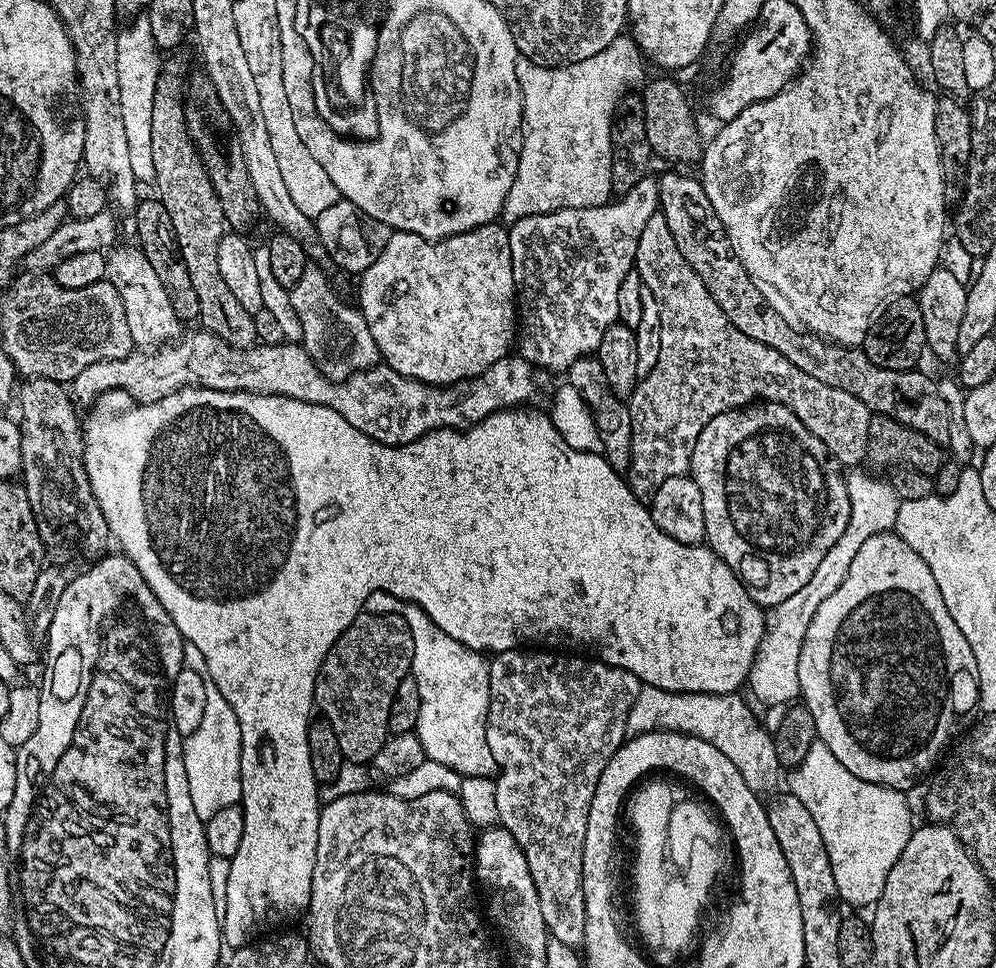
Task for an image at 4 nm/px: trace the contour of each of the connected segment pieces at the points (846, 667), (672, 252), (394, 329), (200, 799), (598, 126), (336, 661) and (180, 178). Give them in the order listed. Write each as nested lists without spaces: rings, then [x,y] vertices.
[[[889,531],[875,535],[862,544],[858,554],[854,554],[854,562],[850,562],[850,570],[842,586],[838,586],[838,590],[834,590],[834,594],[830,594],[830,598],[826,598],[822,606],[818,606],[810,622],[810,630],[806,630],[806,642],[802,642],[802,654],[798,658],[798,682],[802,704],[813,715],[819,743],[825,744],[830,754],[834,754],[834,758],[838,758],[838,762],[842,762],[842,766],[850,770],[850,774],[866,782],[901,790],[907,789],[907,784],[915,776],[922,775],[928,767],[931,769],[937,763],[938,757],[945,751],[944,743],[947,742],[956,719],[966,715],[972,707],[975,709],[980,699],[974,650],[970,650],[970,642],[966,642],[962,630],[958,630],[954,618],[950,618],[950,610],[946,610],[946,602],[942,602],[942,594],[938,590],[938,584],[934,582],[934,576],[930,574],[930,568],[909,541],[901,540]]]
[[[659,211],[652,215],[650,222],[646,222],[646,230],[642,230],[642,238],[638,238],[634,271],[640,275],[640,283],[650,290],[650,294],[654,294],[662,320],[662,346],[658,362],[654,362],[654,370],[650,370],[650,374],[637,383],[628,404],[632,419],[632,473],[627,473],[626,479],[639,500],[651,501],[652,495],[658,486],[662,486],[662,482],[666,482],[666,478],[685,475],[691,469],[692,451],[698,442],[698,434],[702,434],[702,430],[715,416],[756,401],[785,404],[800,419],[802,426],[806,426],[810,434],[825,444],[829,454],[841,466],[863,465],[860,463],[870,445],[868,431],[873,413],[854,394],[846,394],[846,390],[818,382],[818,378],[806,374],[806,370],[798,370],[790,358],[782,358],[778,350],[762,342],[754,342],[754,338],[746,338],[746,334],[742,334],[742,330],[738,330],[738,326],[734,326],[730,318],[722,314],[722,306],[718,306],[690,262],[682,258],[682,250],[678,250],[678,242],[674,242],[674,234],[670,234],[670,226],[666,226],[666,218]]]
[[[493,222],[491,224],[483,224],[477,228],[471,228],[468,232],[460,232],[457,236],[446,236],[443,240],[427,240],[422,238],[418,234],[410,234],[409,232],[398,232],[393,231],[391,235],[387,237],[384,241],[384,247],[380,249],[376,254],[376,260],[371,264],[364,273],[359,277],[360,280],[360,301],[358,301],[358,307],[360,313],[366,318],[366,326],[370,326],[370,334],[374,334],[374,342],[378,346],[383,363],[387,367],[393,368],[398,374],[407,376],[410,380],[419,380],[420,383],[429,386],[444,386],[440,384],[456,384],[459,380],[464,380],[463,382],[471,382],[476,379],[476,377],[481,376],[487,368],[494,366],[494,362],[498,362],[504,356],[509,355],[511,346],[514,344],[514,337],[518,332],[518,297],[516,295],[516,283],[514,282],[514,270],[512,269],[512,259],[510,258],[510,238],[508,237],[508,228],[502,226],[499,228],[499,223]]]
[[[206,679],[206,711],[202,714],[202,723],[194,734],[184,740],[183,761],[186,766],[186,782],[190,786],[190,802],[194,802],[194,814],[207,822],[218,814],[218,810],[226,810],[226,806],[237,806],[242,794],[242,778],[240,777],[240,755],[242,754],[242,726],[238,722],[238,714],[222,698],[222,690],[214,686],[214,682]]]
[[[622,34],[618,38],[614,38],[614,42],[610,42],[610,46],[606,46],[606,50],[602,50],[602,54],[594,54],[594,58],[586,58],[585,60],[579,60],[573,64],[562,64],[559,68],[547,68],[544,64],[535,64],[530,62],[522,55],[517,55],[516,58],[516,73],[518,74],[518,86],[520,87],[520,93],[522,94],[522,106],[524,107],[524,141],[522,142],[522,154],[520,155],[520,161],[518,162],[518,174],[514,174],[514,182],[510,186],[510,194],[506,194],[506,200],[504,202],[504,208],[502,211],[503,219],[508,219],[508,222],[515,222],[526,218],[527,216],[541,216],[547,212],[557,212],[563,208],[594,208],[598,204],[609,203],[611,192],[614,192],[614,185],[612,183],[612,166],[614,163],[614,157],[612,154],[612,129],[614,127],[614,117],[618,111],[618,101],[625,95],[626,89],[624,89],[624,83],[627,80],[636,80],[643,74],[643,64],[646,63],[645,57],[642,55],[635,39],[631,35]]]
[[[364,612],[330,646],[316,676],[314,704],[337,735],[349,765],[367,765],[387,743],[390,702],[394,702],[398,682],[410,675],[413,658],[414,638],[401,616]]]
[[[156,156],[154,174],[160,172],[160,180],[154,184],[154,188],[158,191],[158,199],[166,206],[166,214],[170,214],[182,262],[186,262],[194,294],[198,294],[199,323],[204,323],[201,325],[227,347],[248,350],[256,344],[256,324],[252,321],[255,319],[253,313],[238,306],[238,298],[234,298],[230,286],[226,286],[218,270],[218,246],[226,234],[226,221],[212,183],[208,181],[205,165],[200,163],[198,156],[188,156],[188,160],[168,156],[168,168],[164,168],[164,156]]]

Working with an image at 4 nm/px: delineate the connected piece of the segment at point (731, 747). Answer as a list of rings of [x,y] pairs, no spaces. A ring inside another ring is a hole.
[[[644,686],[641,687],[638,698],[630,710],[628,732],[639,734],[641,732],[665,730],[668,732],[684,732],[687,736],[697,736],[714,746],[718,746],[718,750],[722,750],[722,754],[726,754],[726,758],[730,758],[730,762],[734,762],[734,766],[738,766],[740,765],[738,754],[740,754],[742,748],[774,748],[773,733],[760,725],[759,718],[752,713],[753,705],[747,699],[745,700],[740,697],[740,694],[712,695],[705,692],[667,692],[661,688]]]

